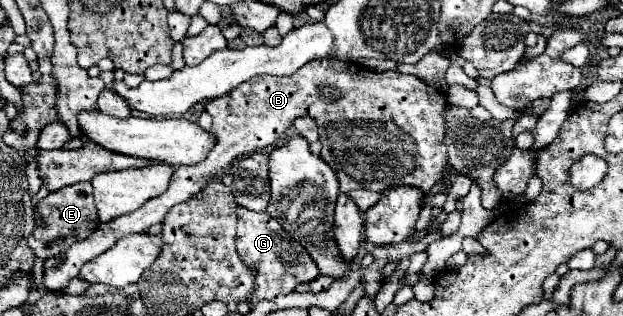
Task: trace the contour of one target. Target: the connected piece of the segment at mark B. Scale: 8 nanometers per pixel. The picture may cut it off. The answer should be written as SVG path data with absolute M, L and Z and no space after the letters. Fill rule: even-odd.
M326 57L322 61L308 61L294 75L274 77L258 75L242 83L230 95L212 99L206 103L206 111L212 115L212 135L216 139L210 155L190 167L176 167L170 187L144 203L130 215L102 223L88 239L74 243L64 253L46 259L44 285L46 289L60 289L74 279L80 267L110 249L118 237L142 233L150 225L160 223L164 215L178 203L194 197L206 183L212 181L226 165L240 155L250 155L258 149L272 147L280 135L290 127L296 117L310 115L316 119L322 141L322 159L336 171L340 191L350 193L354 189L368 189L382 193L396 185L414 185L428 191L442 179L448 167L446 155L446 125L444 125L446 97L436 89L430 89L414 75L402 75L398 71L376 73L364 69L358 63L334 61ZM326 81L340 91L340 101L326 101L318 95L318 85Z

